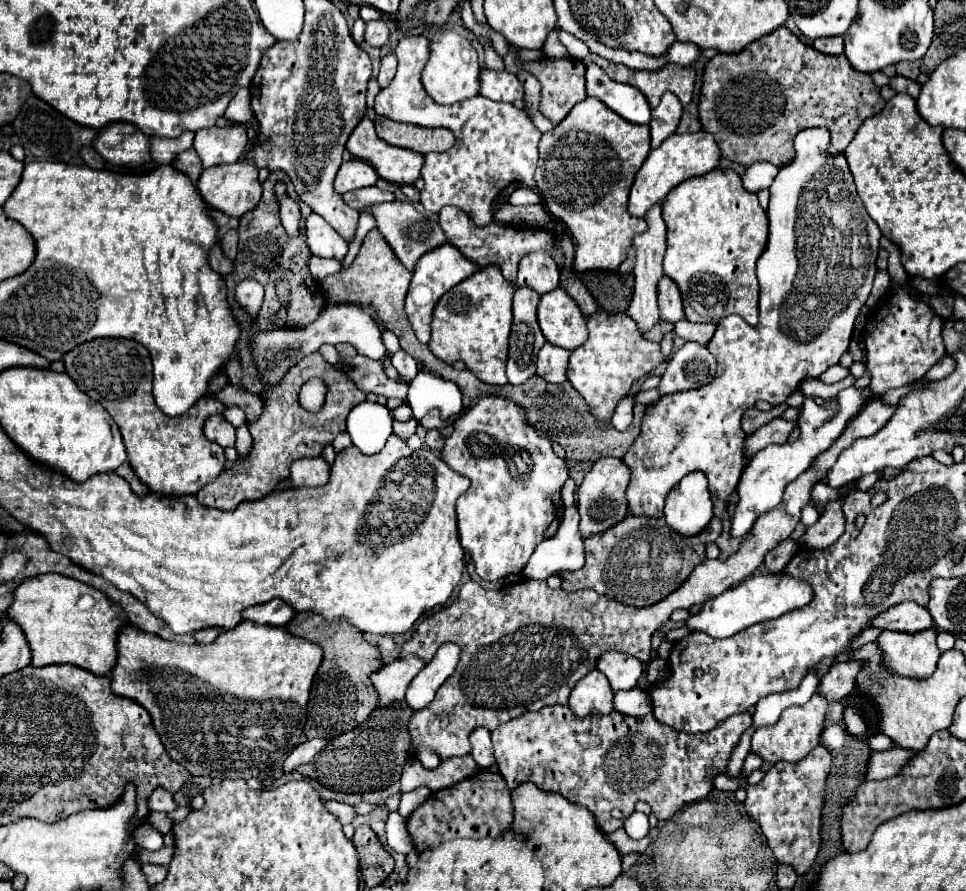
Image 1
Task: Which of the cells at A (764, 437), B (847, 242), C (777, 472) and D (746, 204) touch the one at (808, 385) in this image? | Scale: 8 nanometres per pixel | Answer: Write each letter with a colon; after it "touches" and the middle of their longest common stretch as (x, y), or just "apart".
A: apart
B: touches (805, 378)
C: touches (844, 388)
D: apart

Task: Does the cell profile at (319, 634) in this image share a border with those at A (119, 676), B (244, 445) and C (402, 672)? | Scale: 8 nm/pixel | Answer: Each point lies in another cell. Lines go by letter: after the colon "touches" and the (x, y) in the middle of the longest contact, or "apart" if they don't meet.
A: touches (316, 671)
B: apart
C: touches (374, 685)

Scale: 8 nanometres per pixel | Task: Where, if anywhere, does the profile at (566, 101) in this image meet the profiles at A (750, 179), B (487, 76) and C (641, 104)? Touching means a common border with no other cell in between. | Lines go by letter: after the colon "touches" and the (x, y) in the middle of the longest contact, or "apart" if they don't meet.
A: apart
B: touches (510, 71)
C: touches (585, 81)

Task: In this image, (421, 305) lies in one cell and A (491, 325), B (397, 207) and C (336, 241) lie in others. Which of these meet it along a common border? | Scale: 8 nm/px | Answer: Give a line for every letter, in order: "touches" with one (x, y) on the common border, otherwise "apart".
A: touches (440, 297)
B: touches (426, 252)
C: apart

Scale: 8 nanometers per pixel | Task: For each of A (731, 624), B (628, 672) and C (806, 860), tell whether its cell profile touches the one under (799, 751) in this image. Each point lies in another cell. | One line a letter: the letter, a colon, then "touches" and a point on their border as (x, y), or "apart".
A: apart
B: apart
C: touches (799, 760)

